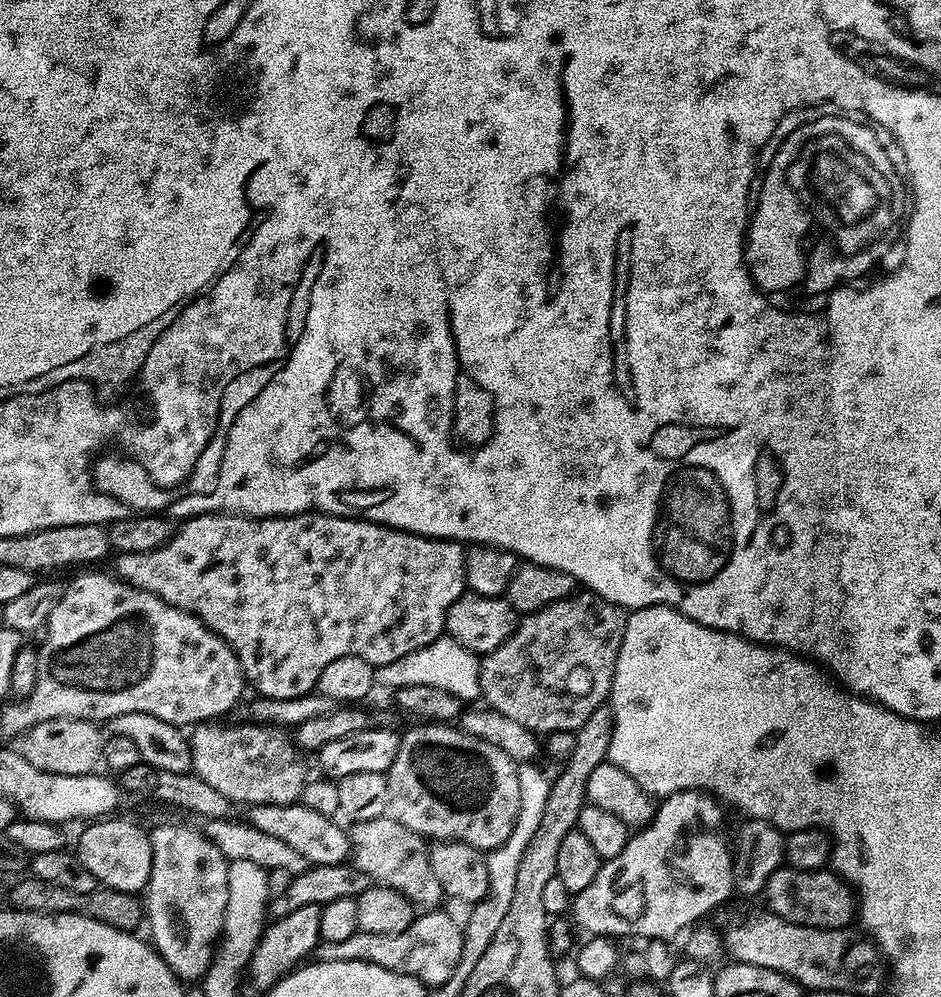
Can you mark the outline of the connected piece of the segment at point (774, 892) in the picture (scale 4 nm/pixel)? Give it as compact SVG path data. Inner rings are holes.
M781 866L770 874L762 893L763 899L768 899L766 904L767 911L774 913L778 918L786 922L794 922L798 926L814 926L815 928L848 928L853 923L854 917L858 912L858 897L852 891L847 882L840 879L835 872L831 870L821 870L811 872L810 870L794 870L787 866Z

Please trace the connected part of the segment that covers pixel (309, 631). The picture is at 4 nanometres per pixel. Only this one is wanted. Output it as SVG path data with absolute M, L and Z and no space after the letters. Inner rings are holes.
M207 512L201 516L190 516L184 524L175 529L165 544L149 552L138 554L119 553L115 557L115 575L127 580L136 588L154 594L170 606L180 608L196 616L214 634L218 634L230 646L244 671L244 679L260 696L275 700L298 698L313 691L326 666L334 658L357 656L366 658L373 666L389 664L430 642L445 635L444 623L450 606L464 595L464 553L465 545L459 540L435 540L432 536L419 536L413 532L403 532L400 528L389 528L387 524L376 524L373 520L361 520L355 516L329 516L326 512L299 512L297 516L262 516L253 518L235 512Z

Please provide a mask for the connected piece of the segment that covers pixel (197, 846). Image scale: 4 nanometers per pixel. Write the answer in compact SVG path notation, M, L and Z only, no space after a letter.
M160 824L151 829L152 869L146 889L146 928L152 931L151 943L174 975L181 981L199 981L214 959L214 949L224 930L226 894L228 893L228 866L230 861L204 836L199 827L187 828L184 824Z

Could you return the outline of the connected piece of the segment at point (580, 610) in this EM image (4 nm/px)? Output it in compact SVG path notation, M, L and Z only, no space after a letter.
M587 590L577 591L537 612L521 615L510 638L480 660L483 703L537 734L558 730L575 732L586 718L590 718L590 714L594 714L594 710L605 707L611 697L614 666L618 662L618 650L626 634L627 621L625 609Z

